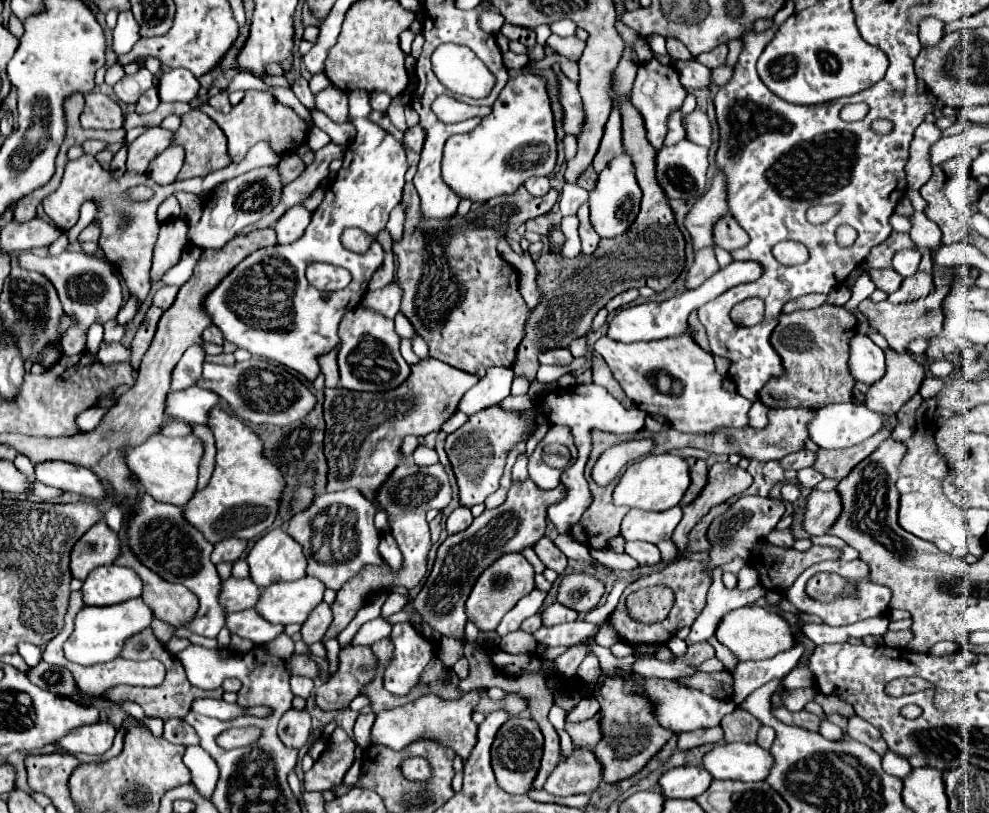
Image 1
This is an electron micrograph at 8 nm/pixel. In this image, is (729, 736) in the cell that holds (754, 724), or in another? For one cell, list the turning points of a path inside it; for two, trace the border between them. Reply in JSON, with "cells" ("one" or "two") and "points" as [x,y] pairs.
{"cells":"one","points":[[743,730]]}

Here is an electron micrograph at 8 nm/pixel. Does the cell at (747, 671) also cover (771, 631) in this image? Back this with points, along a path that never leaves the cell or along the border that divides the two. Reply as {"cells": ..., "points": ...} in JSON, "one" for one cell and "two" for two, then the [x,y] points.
{"cells":"two","points":[[739,661],[767,660],[776,656],[776,654],[791,650],[796,646],[797,635]]}

